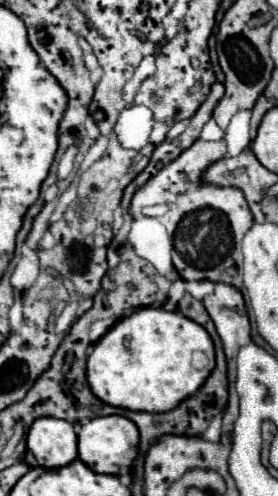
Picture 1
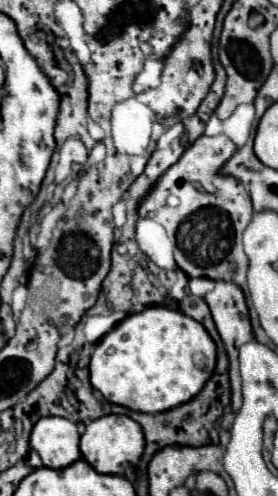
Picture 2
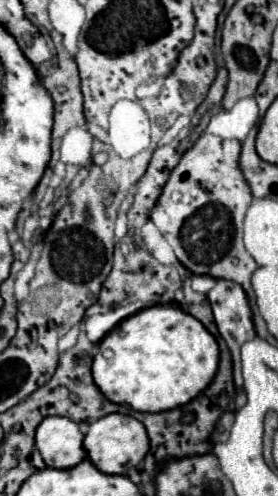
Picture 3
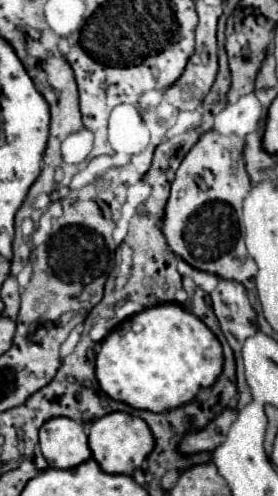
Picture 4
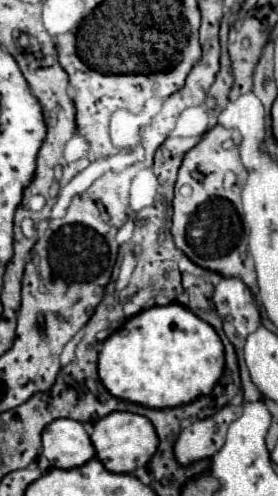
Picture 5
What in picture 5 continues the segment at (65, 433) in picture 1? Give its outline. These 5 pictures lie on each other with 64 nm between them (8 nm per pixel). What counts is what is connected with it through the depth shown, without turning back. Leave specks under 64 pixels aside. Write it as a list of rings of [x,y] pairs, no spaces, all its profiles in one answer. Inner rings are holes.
[[[70,418],[50,422],[42,434],[42,446],[52,468],[78,468],[96,456],[82,422]]]

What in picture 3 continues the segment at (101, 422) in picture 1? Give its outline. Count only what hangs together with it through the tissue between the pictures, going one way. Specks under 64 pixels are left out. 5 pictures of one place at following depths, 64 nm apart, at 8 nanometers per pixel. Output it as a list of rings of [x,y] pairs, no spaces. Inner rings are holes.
[[[108,414],[90,424],[90,430],[84,438],[84,448],[88,458],[96,464],[96,468],[104,474],[126,474],[130,468],[138,466],[138,462],[146,456],[150,448],[150,438],[144,424],[126,414]]]

